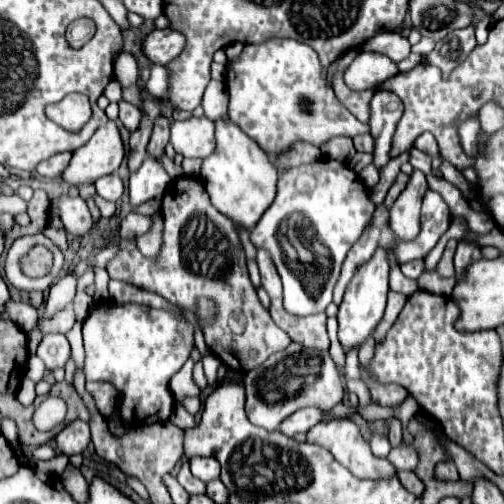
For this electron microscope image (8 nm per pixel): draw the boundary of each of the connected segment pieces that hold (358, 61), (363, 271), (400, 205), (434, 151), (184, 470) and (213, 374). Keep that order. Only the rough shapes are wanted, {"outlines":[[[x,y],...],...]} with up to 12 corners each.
{"outlines":[[[359,52],[345,72],[353,90],[399,74],[379,52]],[[385,250],[357,268],[339,306],[339,342],[361,348],[383,320]],[[415,170],[391,208],[401,240],[419,234],[419,208],[427,180]],[[431,132],[415,140],[415,148],[431,156],[439,154]],[[185,462],[177,476],[189,494],[205,494],[205,482],[189,472]],[[213,352],[203,358],[203,368],[209,386],[217,380],[221,362]]]}

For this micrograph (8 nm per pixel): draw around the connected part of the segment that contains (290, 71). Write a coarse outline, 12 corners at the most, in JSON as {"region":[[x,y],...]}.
{"region":[[247,44],[231,120],[271,158],[369,132],[313,48]]}

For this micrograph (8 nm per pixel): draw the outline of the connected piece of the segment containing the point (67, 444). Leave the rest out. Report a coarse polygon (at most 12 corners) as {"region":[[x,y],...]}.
{"region":[[75,420],[57,434],[57,450],[83,454],[91,442],[89,424]]}

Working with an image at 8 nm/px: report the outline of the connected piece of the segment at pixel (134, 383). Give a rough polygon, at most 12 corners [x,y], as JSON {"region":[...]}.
{"region":[[103,302],[83,322],[87,380],[127,426],[171,418],[193,326]]}

